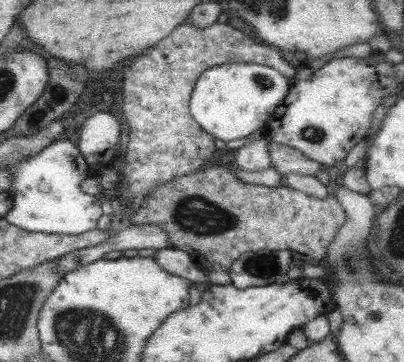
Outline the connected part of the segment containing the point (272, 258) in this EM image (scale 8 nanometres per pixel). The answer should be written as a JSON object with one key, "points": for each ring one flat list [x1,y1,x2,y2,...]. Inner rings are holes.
{"points":[[261,249,243,253,230,265,230,284,237,289,287,282,288,265,294,256,287,251]]}

